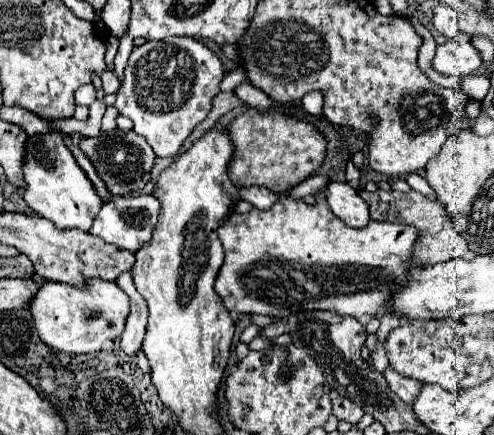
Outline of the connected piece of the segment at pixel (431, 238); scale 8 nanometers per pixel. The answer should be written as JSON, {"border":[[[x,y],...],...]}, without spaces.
{"border":[[[377,189],[375,193],[361,191],[361,197],[369,203],[371,209],[371,219],[373,221],[389,221],[389,223],[405,223],[413,225],[419,229],[419,241],[413,253],[413,265],[435,265],[451,259],[463,259],[463,257],[473,257],[477,255],[475,251],[469,249],[465,239],[455,231],[455,225],[451,217],[447,217],[447,209],[439,205],[439,201],[429,199],[417,191],[409,193],[399,193],[399,191],[383,191]]]}

